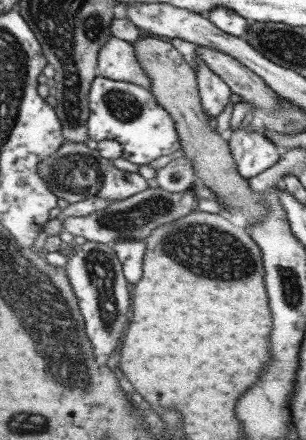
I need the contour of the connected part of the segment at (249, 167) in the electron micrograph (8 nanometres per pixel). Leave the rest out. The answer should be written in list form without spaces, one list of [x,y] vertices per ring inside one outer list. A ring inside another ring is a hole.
[[[245,122],[226,135],[231,156],[237,172],[248,179],[267,170],[278,159],[275,145],[262,133],[248,129],[252,124]]]

